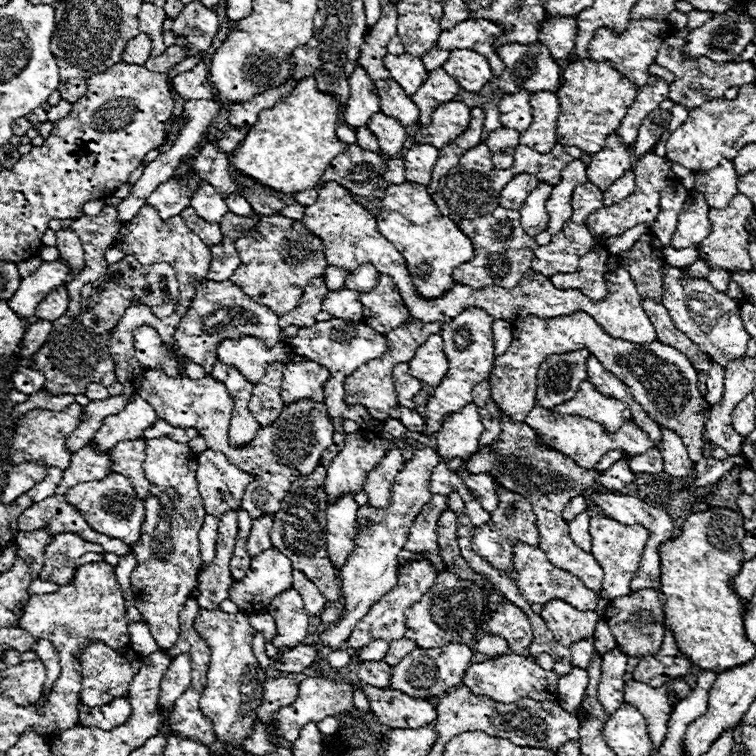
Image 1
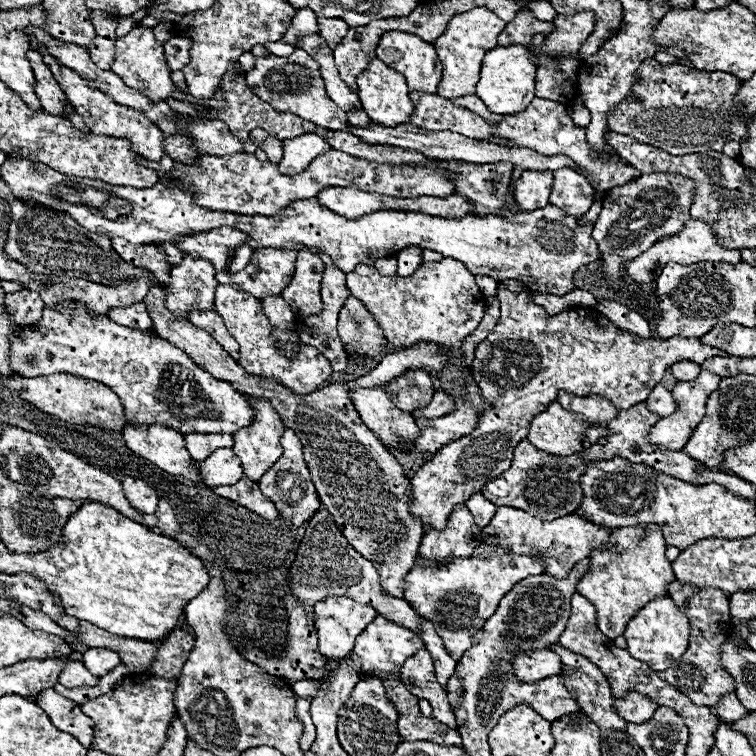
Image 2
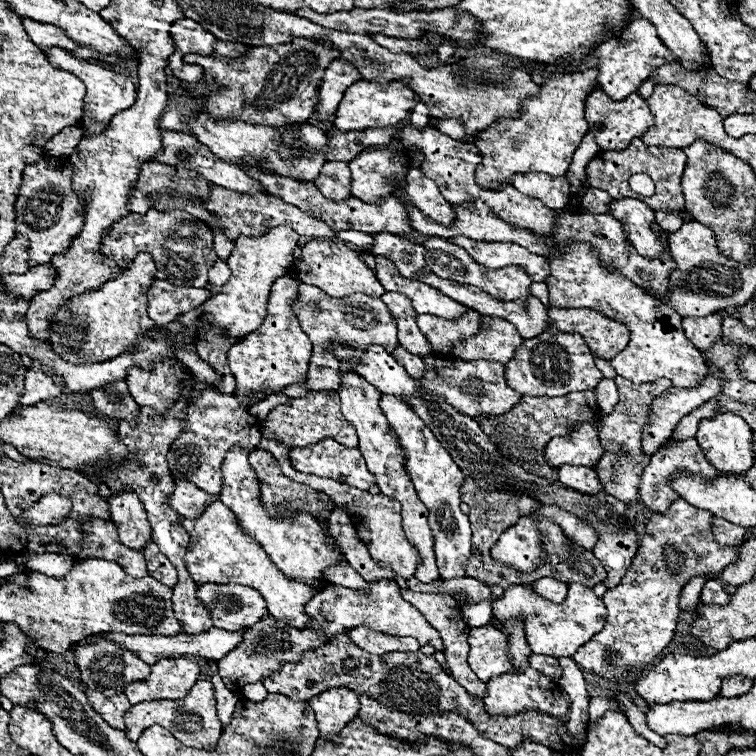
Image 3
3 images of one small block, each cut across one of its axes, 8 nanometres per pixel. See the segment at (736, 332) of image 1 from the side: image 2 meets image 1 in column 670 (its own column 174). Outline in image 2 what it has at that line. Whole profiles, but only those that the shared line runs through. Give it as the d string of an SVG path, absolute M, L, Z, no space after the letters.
M184 256L180 266L170 270L164 304L178 320L186 320L190 312L206 312L214 308L216 270L208 260Z

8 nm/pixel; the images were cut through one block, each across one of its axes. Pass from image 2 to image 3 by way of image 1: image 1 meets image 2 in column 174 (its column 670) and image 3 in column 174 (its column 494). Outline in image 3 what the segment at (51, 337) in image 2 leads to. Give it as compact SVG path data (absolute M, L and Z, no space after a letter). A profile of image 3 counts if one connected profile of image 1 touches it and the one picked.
M162 360L152 370L130 368L126 384L132 398L140 406L150 406L158 414L166 414L182 396L180 384L190 380L192 372L178 360Z

